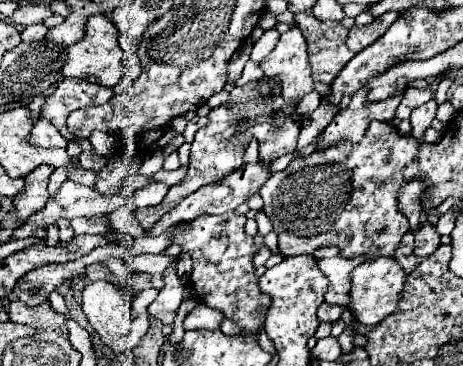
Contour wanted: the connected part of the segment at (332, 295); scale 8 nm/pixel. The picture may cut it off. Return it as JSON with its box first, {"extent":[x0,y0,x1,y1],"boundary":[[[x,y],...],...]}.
{"extent":[318,256,366,306],"boundary":[[[354,256],[354,258],[320,258],[318,268],[320,272],[330,280],[326,290],[326,302],[328,304],[340,304],[348,306],[348,292],[350,292],[350,274],[356,266],[360,266],[366,260],[366,256]]]}

